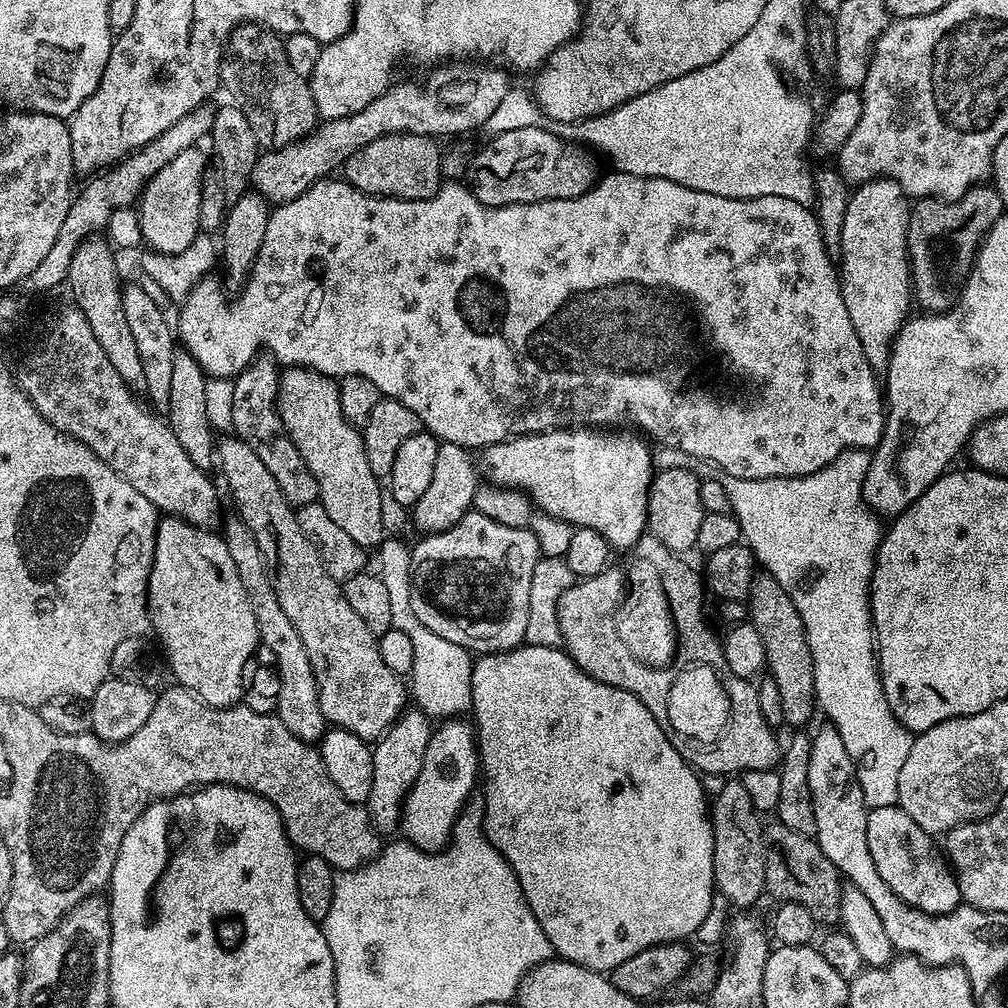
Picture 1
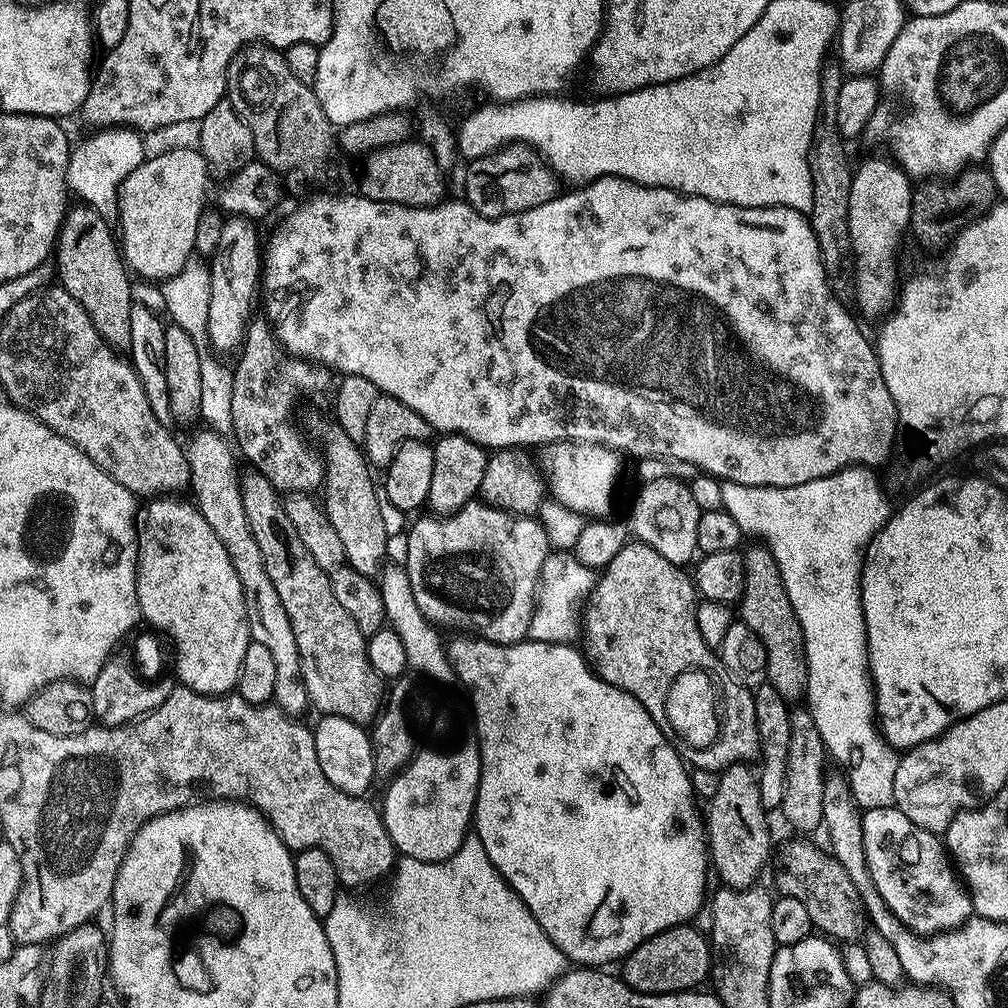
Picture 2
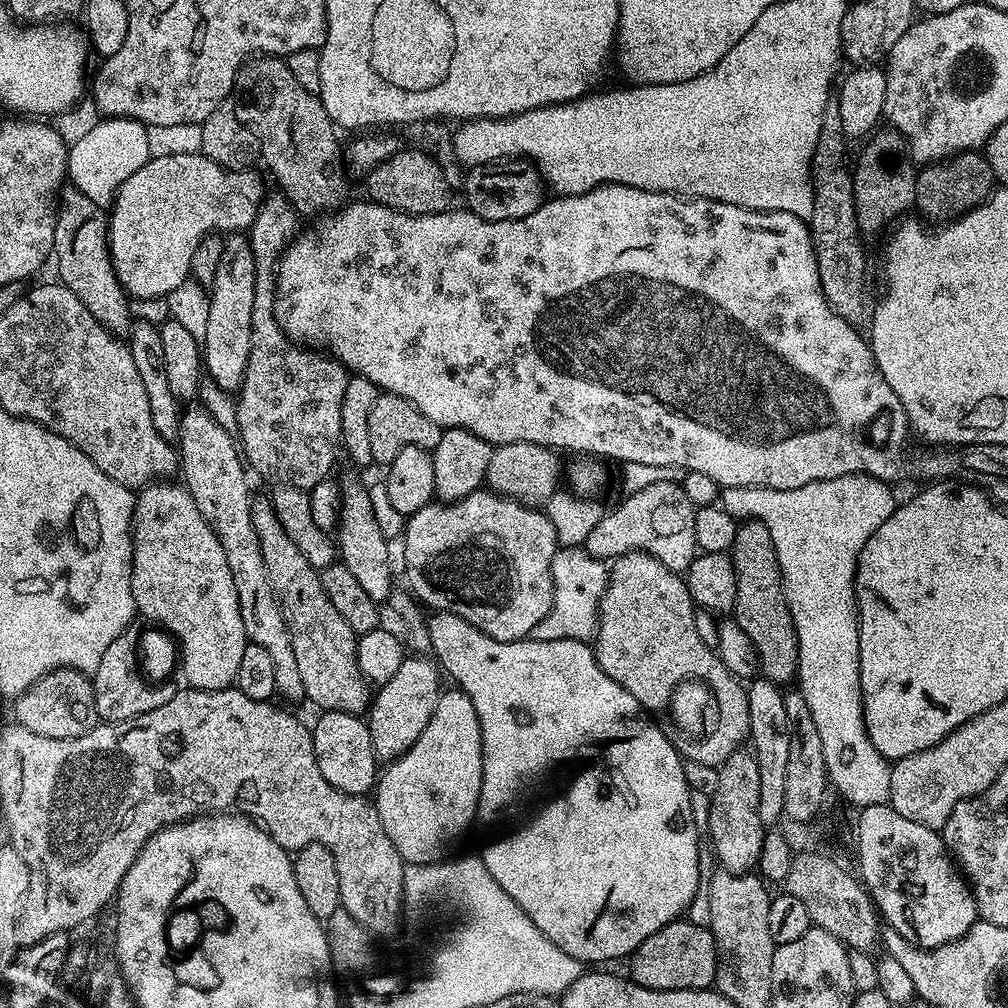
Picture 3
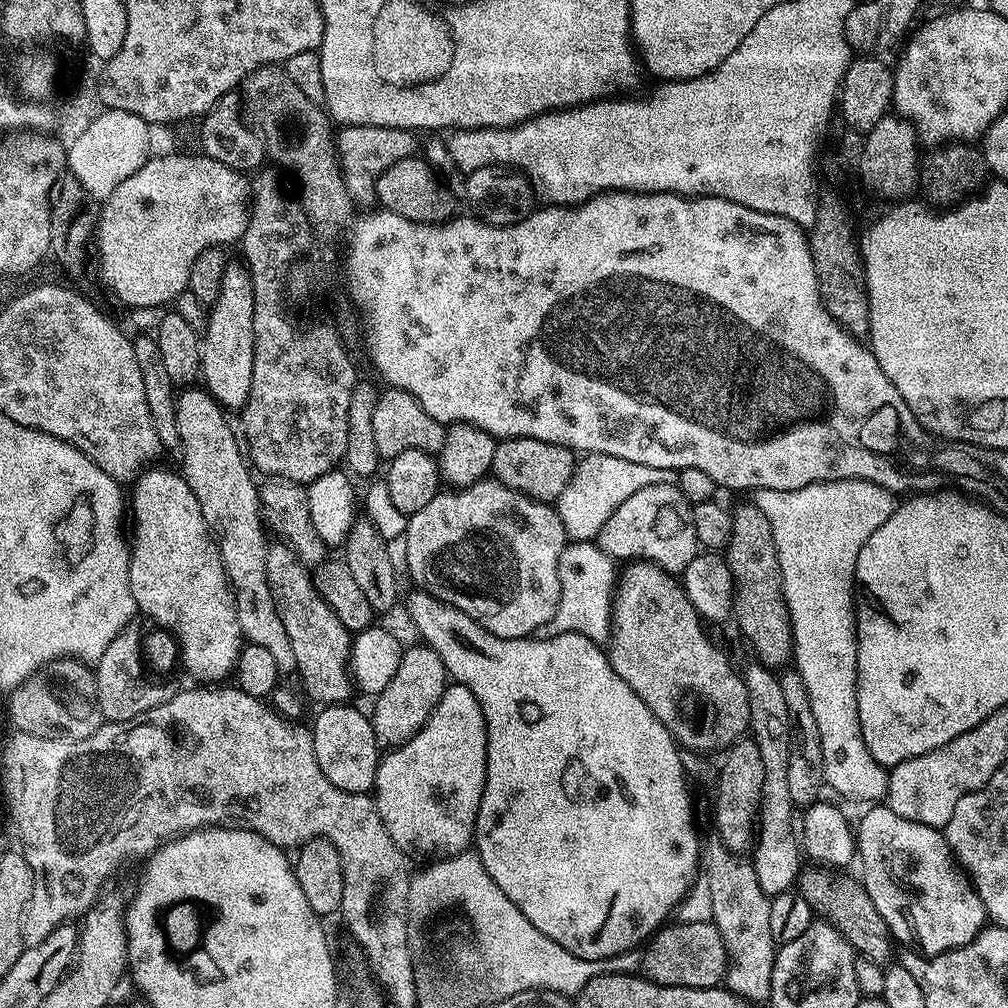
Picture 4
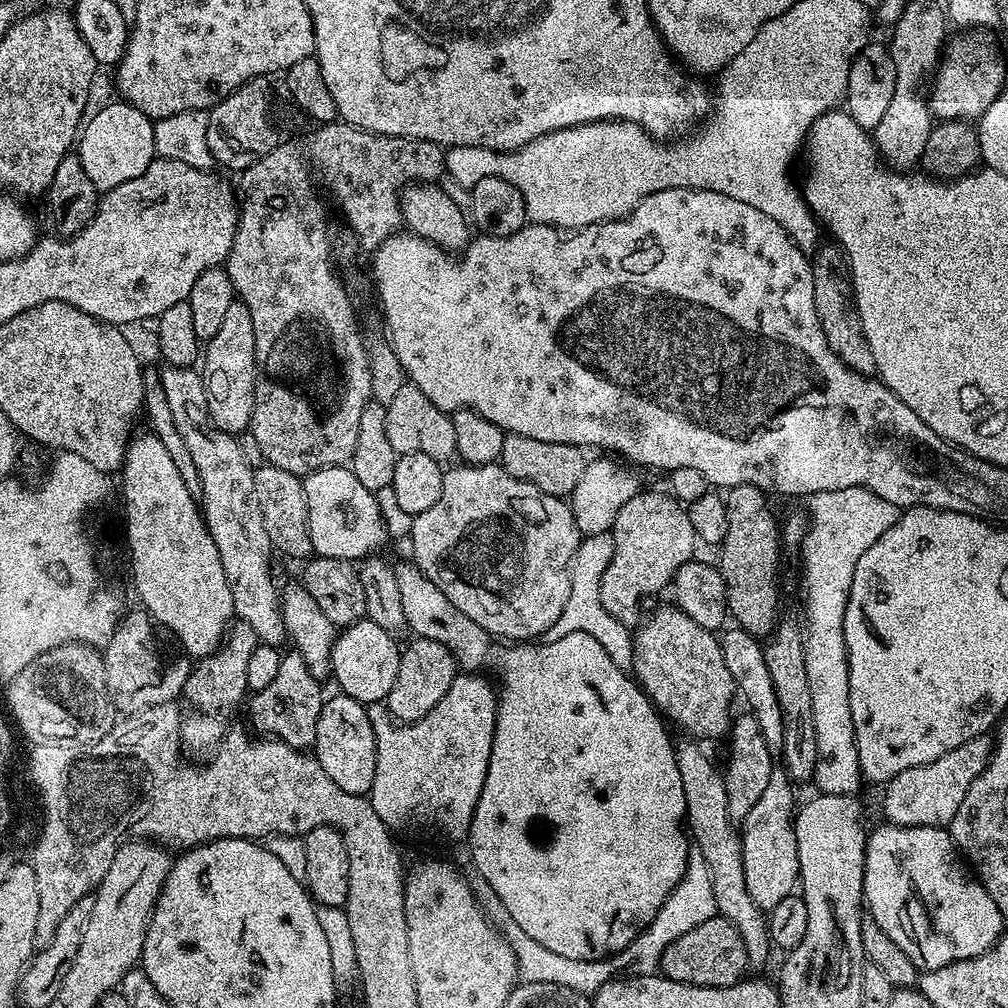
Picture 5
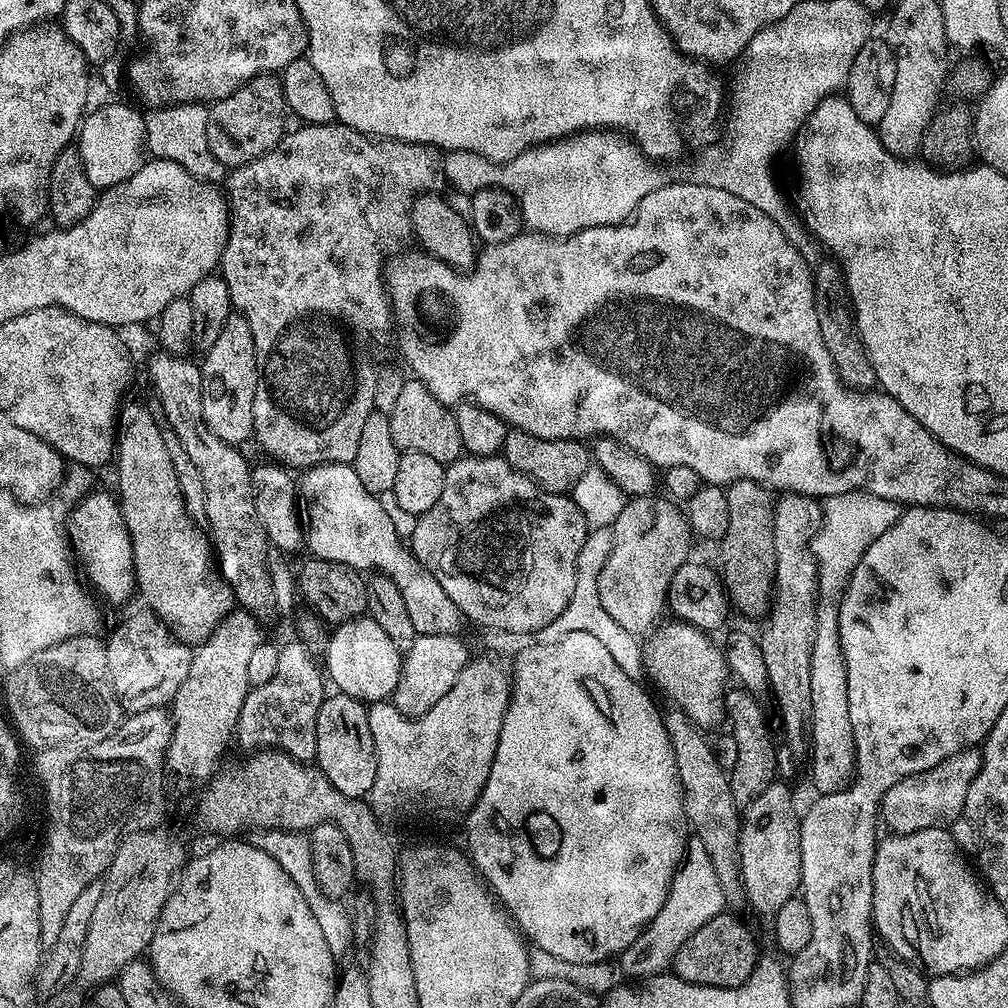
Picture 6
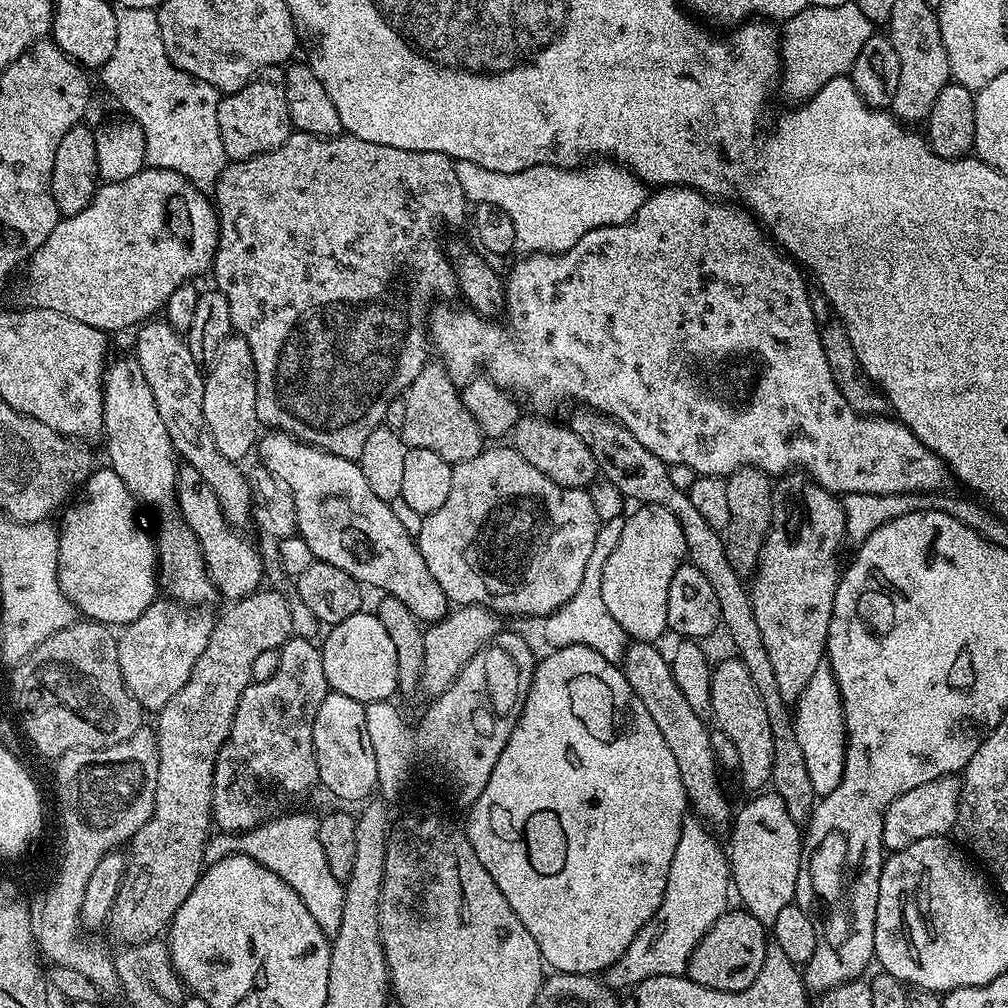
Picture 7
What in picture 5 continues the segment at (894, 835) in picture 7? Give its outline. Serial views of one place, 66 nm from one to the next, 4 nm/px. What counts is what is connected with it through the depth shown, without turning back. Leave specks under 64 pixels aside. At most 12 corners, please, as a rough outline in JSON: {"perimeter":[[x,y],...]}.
{"perimeter":[[970,738],[882,788],[887,823],[951,825],[988,765],[993,741]]}

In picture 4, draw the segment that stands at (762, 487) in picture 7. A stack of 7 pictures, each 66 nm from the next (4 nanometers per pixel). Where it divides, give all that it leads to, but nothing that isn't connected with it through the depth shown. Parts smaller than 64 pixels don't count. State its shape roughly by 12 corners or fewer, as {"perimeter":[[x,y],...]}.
{"perimeter":[[733,507],[732,616],[755,659],[793,659],[774,530]]}

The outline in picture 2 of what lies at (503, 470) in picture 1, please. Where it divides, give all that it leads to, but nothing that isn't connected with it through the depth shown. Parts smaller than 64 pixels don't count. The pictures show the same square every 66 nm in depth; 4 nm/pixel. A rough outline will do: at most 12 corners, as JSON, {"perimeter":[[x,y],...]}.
{"perimeter":[[605,444],[547,445],[551,499],[607,517],[620,456]]}

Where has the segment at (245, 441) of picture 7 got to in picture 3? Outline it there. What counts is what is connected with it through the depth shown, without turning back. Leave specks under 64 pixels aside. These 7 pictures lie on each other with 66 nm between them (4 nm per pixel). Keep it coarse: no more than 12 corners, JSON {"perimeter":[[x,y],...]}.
{"perimeter":[[247,235],[224,236],[202,343],[206,372],[244,379],[256,293]]}

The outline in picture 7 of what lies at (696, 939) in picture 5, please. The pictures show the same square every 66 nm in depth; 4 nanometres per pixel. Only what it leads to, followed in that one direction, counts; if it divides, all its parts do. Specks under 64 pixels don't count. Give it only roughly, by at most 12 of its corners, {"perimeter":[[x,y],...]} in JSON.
{"perimeter":[[743,907],[721,914],[690,954],[698,986],[741,992],[770,943]]}

